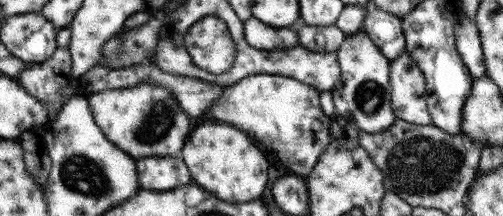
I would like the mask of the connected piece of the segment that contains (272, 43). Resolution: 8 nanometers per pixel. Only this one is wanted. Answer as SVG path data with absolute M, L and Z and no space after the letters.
M252 17L242 24L245 41L252 48L260 50L289 49L299 44L297 34L288 27L270 27Z

